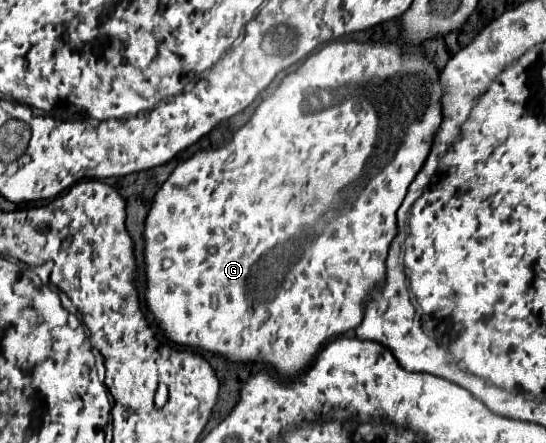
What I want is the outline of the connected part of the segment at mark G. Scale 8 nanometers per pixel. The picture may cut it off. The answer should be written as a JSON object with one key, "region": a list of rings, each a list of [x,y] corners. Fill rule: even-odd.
{"region":[[[335,40],[323,46],[319,52],[311,54],[297,70],[281,71],[286,74],[277,90],[255,108],[251,120],[235,132],[233,140],[219,148],[195,152],[191,158],[181,162],[157,190],[143,228],[143,262],[145,304],[155,324],[169,342],[183,348],[219,354],[229,362],[263,362],[271,366],[271,370],[279,378],[291,378],[311,364],[311,360],[327,340],[357,328],[365,312],[363,298],[367,300],[371,292],[375,292],[375,288],[383,286],[385,258],[393,238],[397,236],[395,214],[415,174],[423,168],[423,162],[427,160],[433,146],[433,138],[441,128],[441,96],[445,94],[445,86],[439,80],[435,60],[427,52],[405,52],[397,42]],[[399,126],[403,126],[403,134],[397,132]]]}

